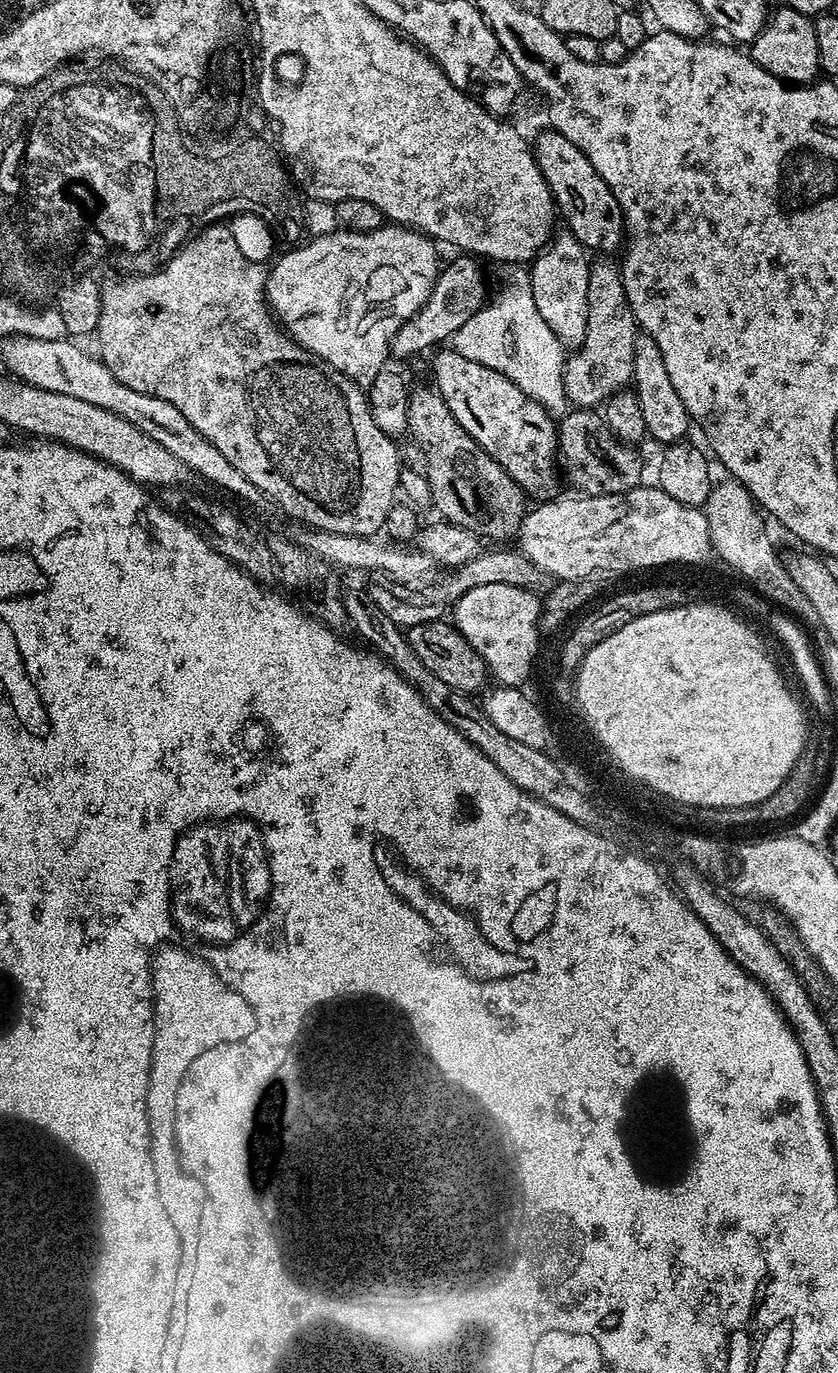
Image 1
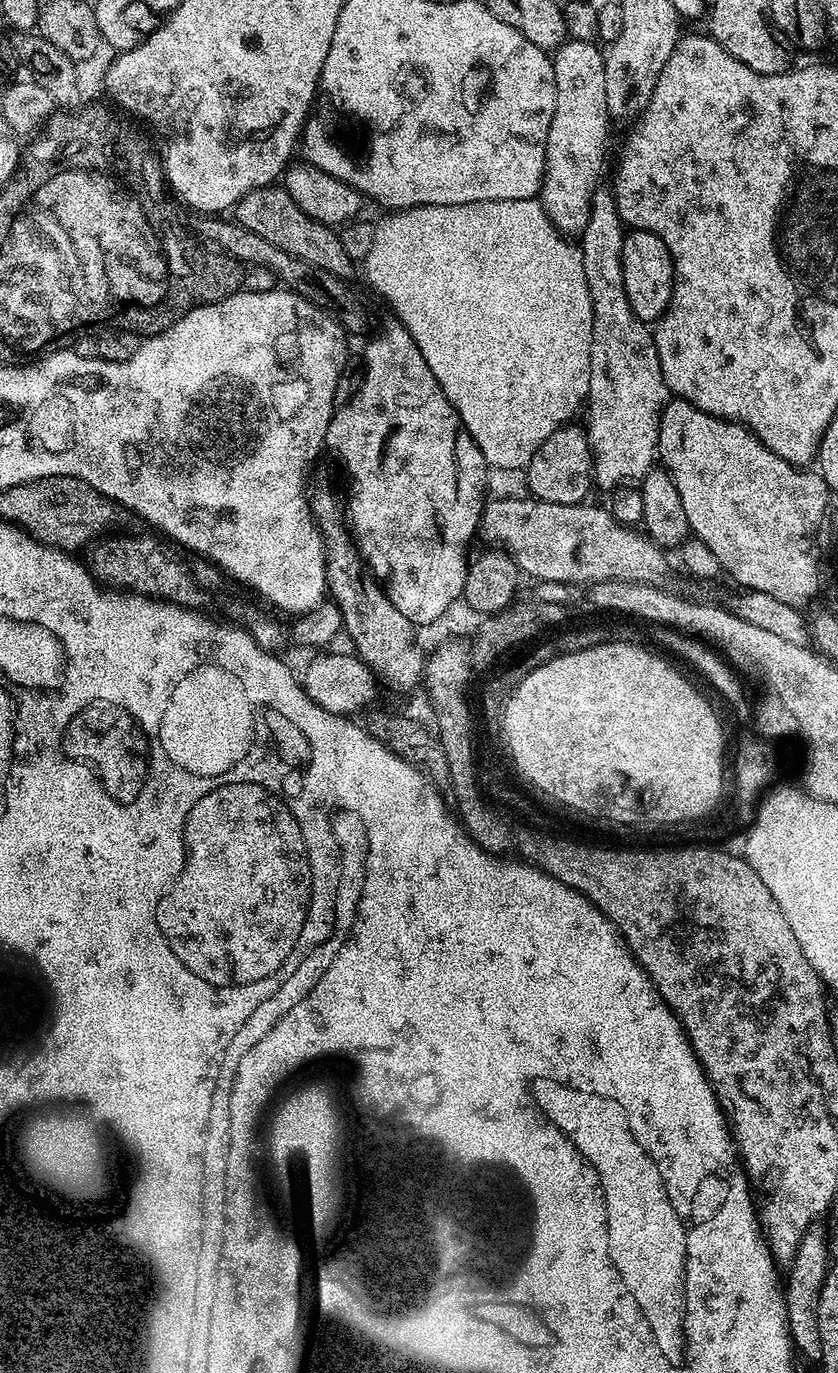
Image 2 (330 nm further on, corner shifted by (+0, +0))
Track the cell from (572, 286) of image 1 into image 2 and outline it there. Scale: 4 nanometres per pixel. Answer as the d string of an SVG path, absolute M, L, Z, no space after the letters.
M568 38L555 49L552 56L554 82L556 83L556 109L550 122L546 138L546 162L544 163L544 187L539 199L549 216L567 233L583 233L588 215L592 209L592 195L597 190L596 175L604 162L604 143L608 140L610 117L606 106L606 70L604 69L604 52L595 48L592 40L575 40Z

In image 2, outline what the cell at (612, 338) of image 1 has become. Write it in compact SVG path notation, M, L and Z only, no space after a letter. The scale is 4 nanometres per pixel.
M565 426L554 430L534 454L526 469L527 491L537 500L555 504L583 504L589 499L588 491L593 491L592 448L588 444L588 434L583 427Z

